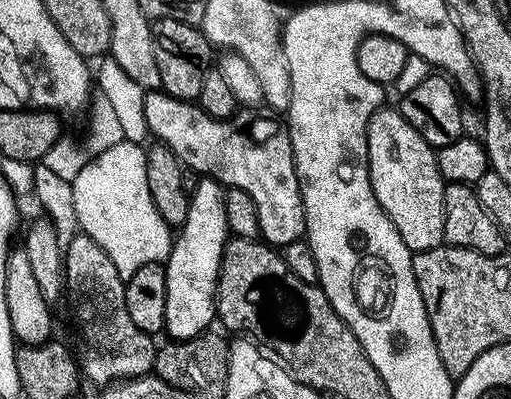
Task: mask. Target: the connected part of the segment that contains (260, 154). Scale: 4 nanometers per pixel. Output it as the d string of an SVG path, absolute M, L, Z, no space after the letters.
M161 89L151 90L147 94L144 101L144 117L148 117L151 136L161 146L172 149L172 153L180 160L183 168L191 172L199 171L197 173L199 176L212 178L229 190L243 190L250 196L255 202L261 238L271 247L281 249L306 239L306 210L302 200L302 186L298 180L294 146L290 140L289 130L283 124L281 127L274 119L253 119L245 113L239 114L233 121L213 119L202 111L201 106L167 95Z

